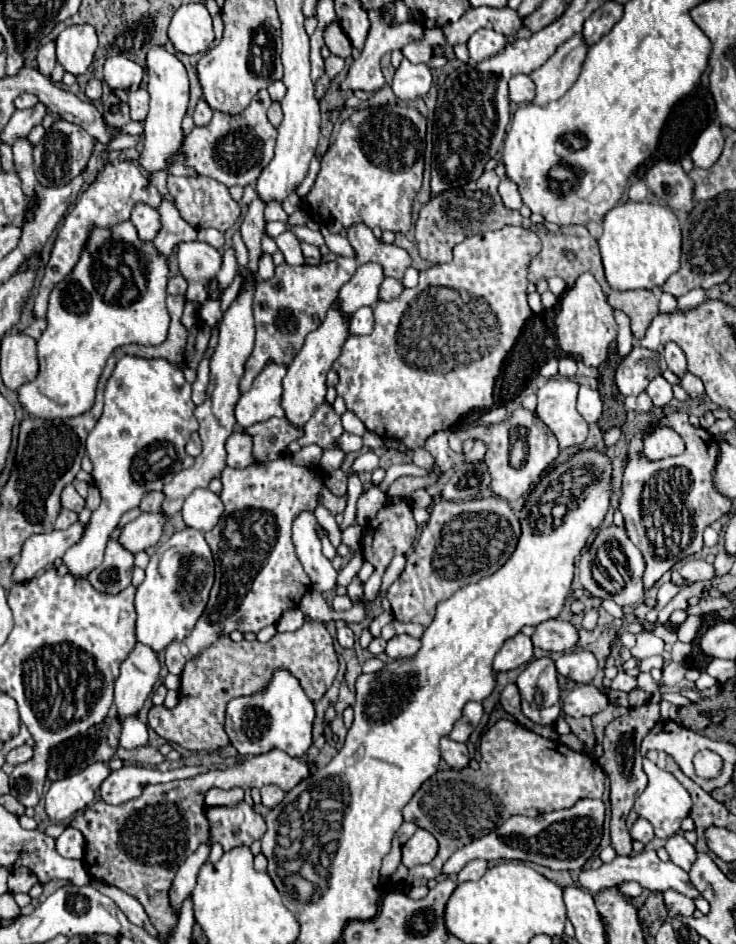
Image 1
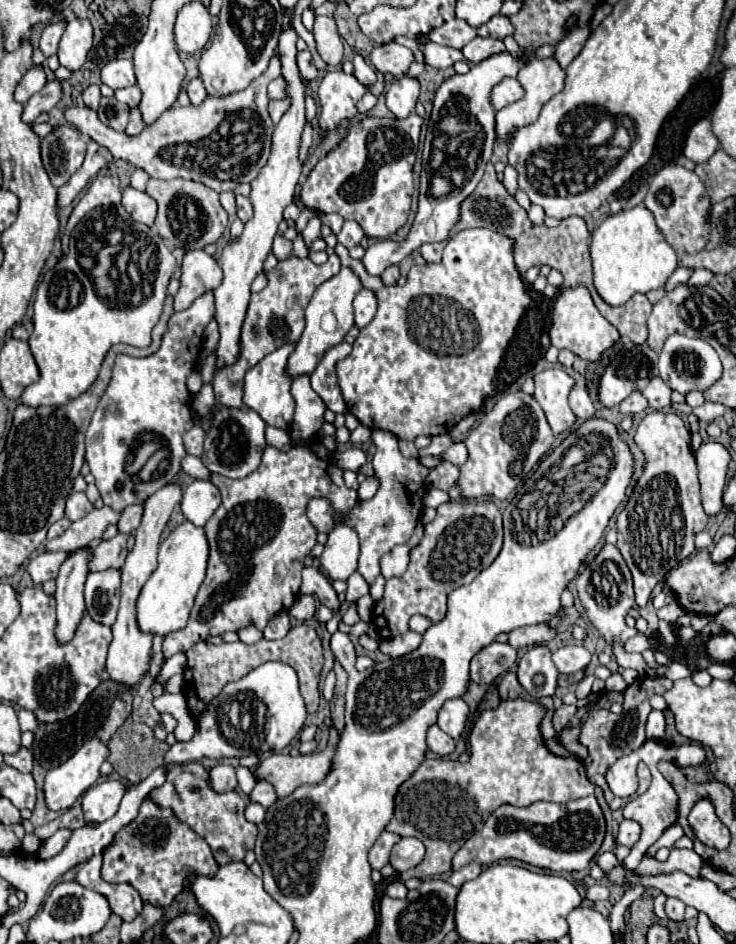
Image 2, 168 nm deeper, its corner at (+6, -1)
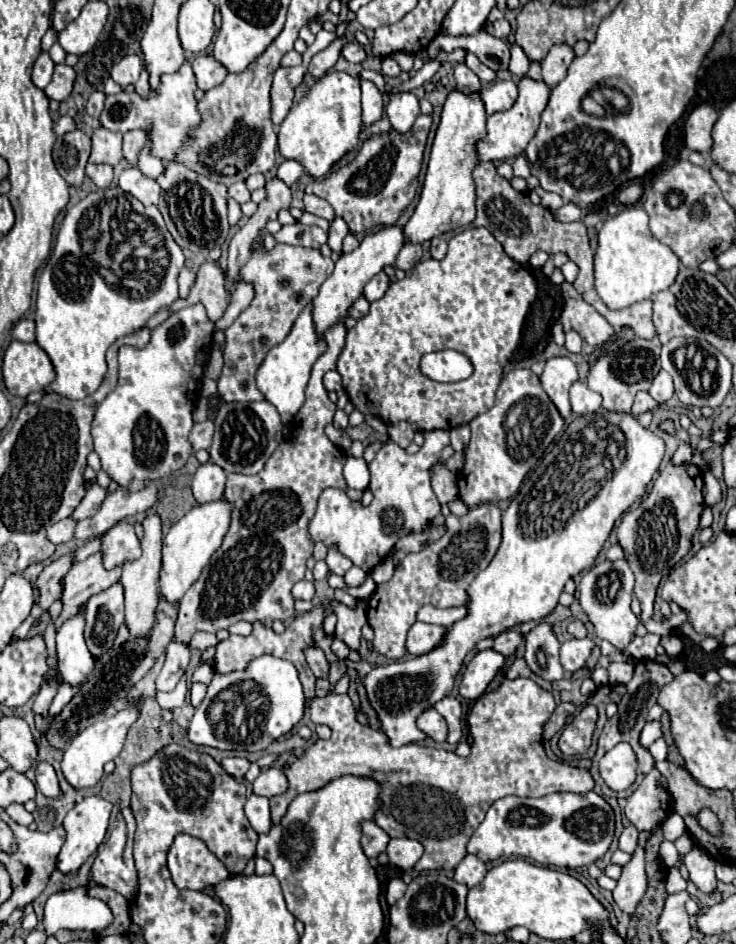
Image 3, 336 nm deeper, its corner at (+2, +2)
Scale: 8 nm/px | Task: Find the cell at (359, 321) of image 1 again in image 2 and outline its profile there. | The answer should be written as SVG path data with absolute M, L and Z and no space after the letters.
M362 289L354 299L354 319L356 327L364 329L376 315L376 297L372 291Z

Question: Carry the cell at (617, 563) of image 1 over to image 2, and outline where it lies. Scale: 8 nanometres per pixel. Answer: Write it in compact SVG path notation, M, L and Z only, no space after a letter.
M604 545L602 551L596 555L592 565L586 565L586 569L576 577L576 589L580 595L580 601L586 609L588 619L592 621L592 625L602 633L602 637L612 645L614 655L618 659L618 665L622 669L636 669L640 675L646 675L648 665L644 661L642 655L630 655L622 649L624 641L634 637L638 631L630 629L624 621L626 613L634 607L634 589L632 589L632 575L630 569L624 561L624 557L620 557L620 551L614 545Z

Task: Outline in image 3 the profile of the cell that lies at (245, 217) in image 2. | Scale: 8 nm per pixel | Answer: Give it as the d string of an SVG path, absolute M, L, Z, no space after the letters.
M234 182L234 184L228 188L228 196L234 198L238 204L250 200L250 192L248 192L248 188L246 188L244 182Z

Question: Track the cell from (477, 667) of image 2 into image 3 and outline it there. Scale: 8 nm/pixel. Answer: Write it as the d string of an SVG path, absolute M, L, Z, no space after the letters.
M494 650L478 652L468 662L468 666L462 674L460 696L468 698L468 700L478 700L486 692L488 684L492 682L492 678L496 676L496 672L502 668L504 662L506 662L506 658Z

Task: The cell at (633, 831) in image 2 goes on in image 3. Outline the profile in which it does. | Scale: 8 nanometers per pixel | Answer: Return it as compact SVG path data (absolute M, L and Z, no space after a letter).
M628 824L624 828L624 832L620 834L620 850L632 854L636 850L636 846L638 846L638 830L636 830L636 826Z

